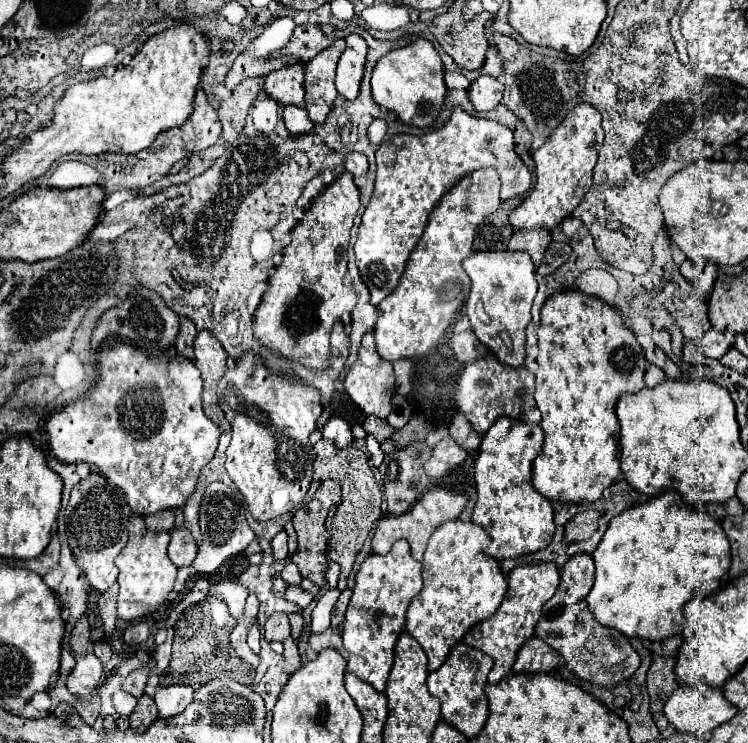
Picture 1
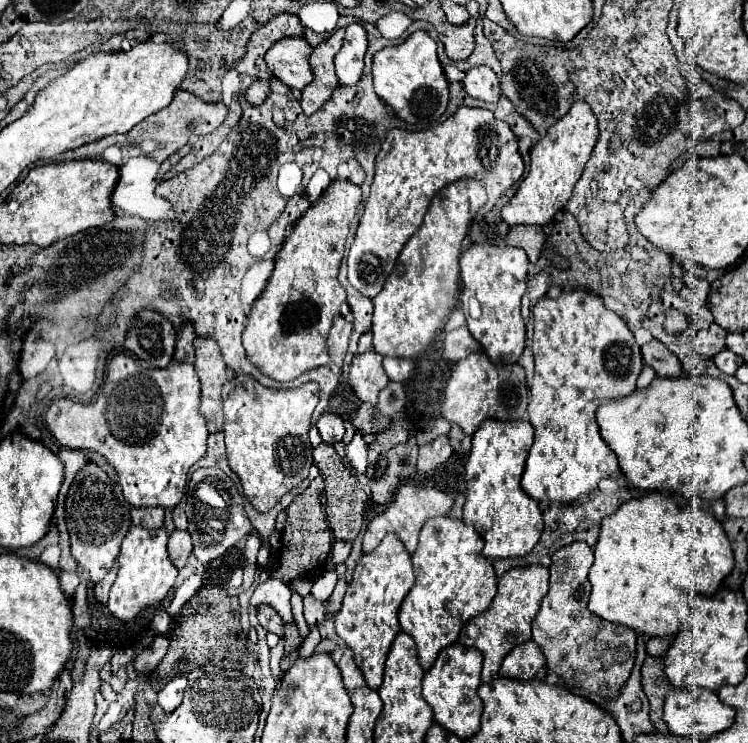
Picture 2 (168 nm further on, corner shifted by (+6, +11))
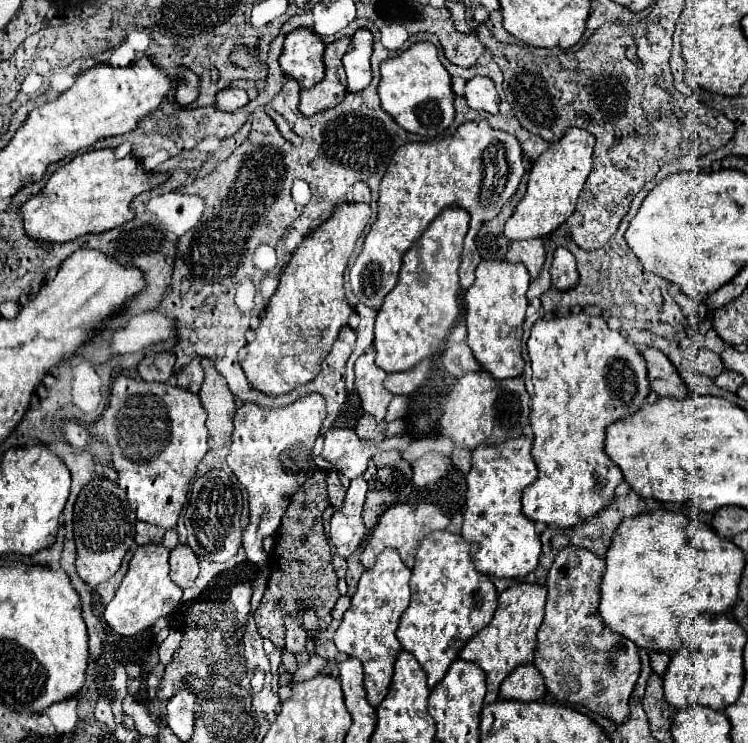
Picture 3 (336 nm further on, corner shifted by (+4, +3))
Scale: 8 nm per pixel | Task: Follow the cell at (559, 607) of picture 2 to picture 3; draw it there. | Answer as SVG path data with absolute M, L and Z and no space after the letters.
M564 547L556 555L556 559L548 571L548 579L546 579L546 589L548 589L546 615L538 629L534 667L542 673L546 691L550 695L554 695L556 701L584 705L590 711L596 711L614 723L624 723L630 715L630 707L628 707L630 693L640 675L640 657L638 657L638 647L632 641L628 641L626 637L612 633L604 625L604 621L598 613L600 581L602 581L604 571L606 571L604 559L596 557L592 551L588 551L584 547Z

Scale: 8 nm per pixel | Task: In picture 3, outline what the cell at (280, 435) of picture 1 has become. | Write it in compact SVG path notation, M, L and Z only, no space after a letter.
M312 393L280 409L260 409L258 405L242 405L234 417L234 435L228 453L228 467L238 481L248 489L250 525L244 531L244 549L248 561L258 567L268 567L268 554L262 549L262 539L276 533L292 493L317 469L312 459L314 441L326 419L326 403Z

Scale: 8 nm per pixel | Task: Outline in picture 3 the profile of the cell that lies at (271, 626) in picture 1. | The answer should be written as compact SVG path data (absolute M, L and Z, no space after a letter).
M316 469L316 473L292 495L292 501L290 501L290 505L288 505L288 509L286 509L286 513L282 515L282 525L278 527L278 531L274 533L274 547L272 547L272 551L268 553L268 561L270 561L270 577L268 577L268 583L266 583L266 591L264 591L264 597L262 597L262 603L260 603L260 607L258 607L258 611L254 613L254 621L256 621L256 627L258 627L258 633L264 637L264 639L270 639L278 649L284 649L284 633L286 633L286 627L284 627L284 617L286 615L290 615L292 619L296 619L296 623L300 623L304 628L304 623L302 623L302 613L306 610L313 610L318 617L318 629L316 629L315 633L307 632L308 640L315 640L320 637L320 631L324 631L326 627L328 627L328 623L332 621L332 609L334 609L334 605L336 605L336 601L338 601L338 597L340 597L340 593L338 593L338 589L336 589L336 581L338 581L338 577L336 577L336 573L334 573L334 567L332 567L332 563L330 563L330 559L332 559L332 553L330 553L330 545L328 545L328 539L326 539L326 533L324 533L324 527L322 527L322 513L324 513L324 509L328 507L328 489L326 489L326 479L328 479L328 473L324 471L324 469Z

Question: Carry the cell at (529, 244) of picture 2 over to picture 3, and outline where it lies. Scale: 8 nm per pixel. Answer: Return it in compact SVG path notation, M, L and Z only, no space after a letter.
M530 239L530 241L512 241L506 261L510 263L524 263L528 269L528 275L534 279L538 277L542 265L546 259L544 243L542 239Z

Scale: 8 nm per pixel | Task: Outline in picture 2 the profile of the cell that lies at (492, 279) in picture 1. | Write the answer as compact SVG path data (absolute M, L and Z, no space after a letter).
M472 245L460 257L462 271L462 311L468 321L472 337L482 345L484 353L496 361L496 365L516 363L524 351L524 319L520 315L520 299L526 293L526 275L528 275L528 257L518 247L498 247L498 245Z

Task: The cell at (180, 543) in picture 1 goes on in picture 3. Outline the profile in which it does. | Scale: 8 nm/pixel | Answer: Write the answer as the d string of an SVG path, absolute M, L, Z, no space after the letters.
M188 545L170 551L170 577L180 589L188 589L198 577L198 557Z

